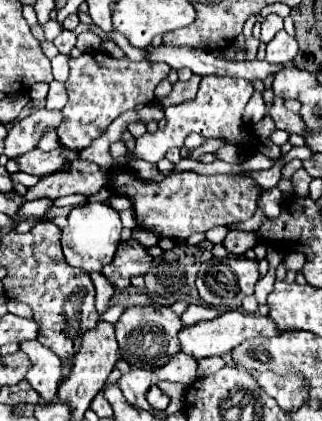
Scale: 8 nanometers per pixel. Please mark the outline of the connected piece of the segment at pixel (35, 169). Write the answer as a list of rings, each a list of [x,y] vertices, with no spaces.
[[[33,149],[25,157],[17,157],[17,163],[21,165],[21,171],[25,171],[29,175],[39,175],[39,177],[61,171],[61,167],[67,161],[69,159],[65,157],[63,149],[53,149],[49,153],[41,151],[41,149]]]

